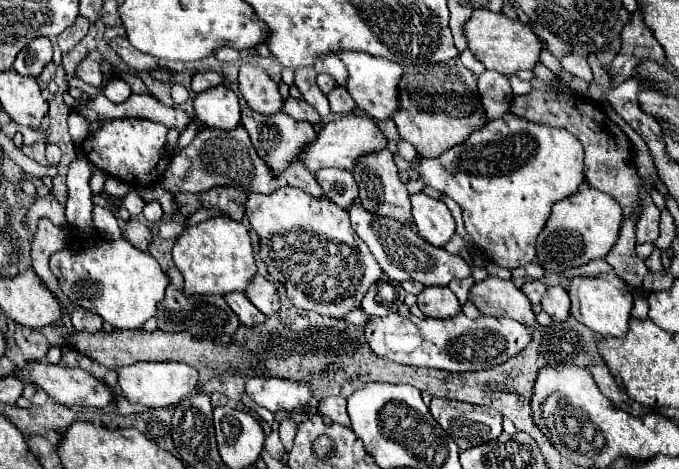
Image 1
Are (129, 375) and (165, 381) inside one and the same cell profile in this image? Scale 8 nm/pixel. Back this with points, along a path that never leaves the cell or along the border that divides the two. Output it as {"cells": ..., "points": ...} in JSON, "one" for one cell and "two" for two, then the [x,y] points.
{"cells":"one","points":[[146,377]]}

